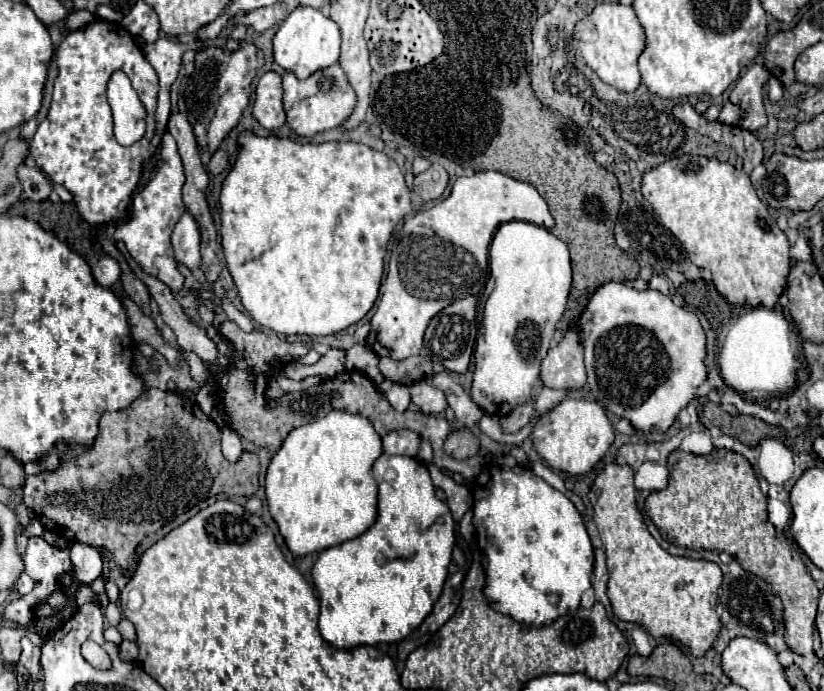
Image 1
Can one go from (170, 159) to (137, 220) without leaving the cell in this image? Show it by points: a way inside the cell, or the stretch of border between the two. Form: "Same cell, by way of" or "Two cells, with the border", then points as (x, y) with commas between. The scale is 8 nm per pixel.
Same cell, by way of (176, 175), (163, 222)

